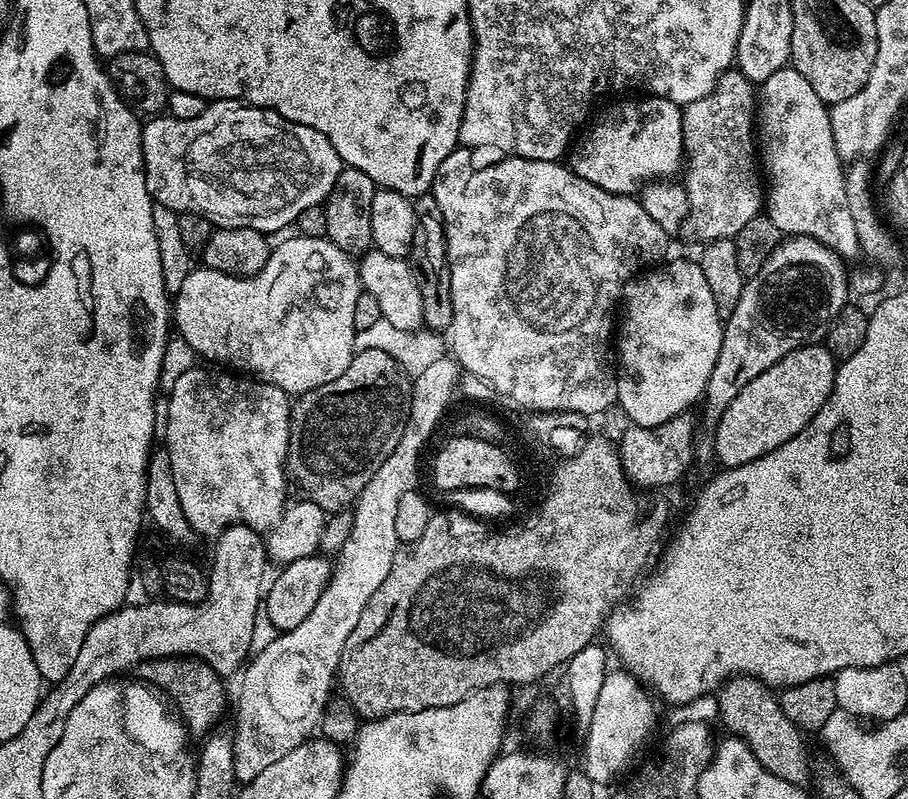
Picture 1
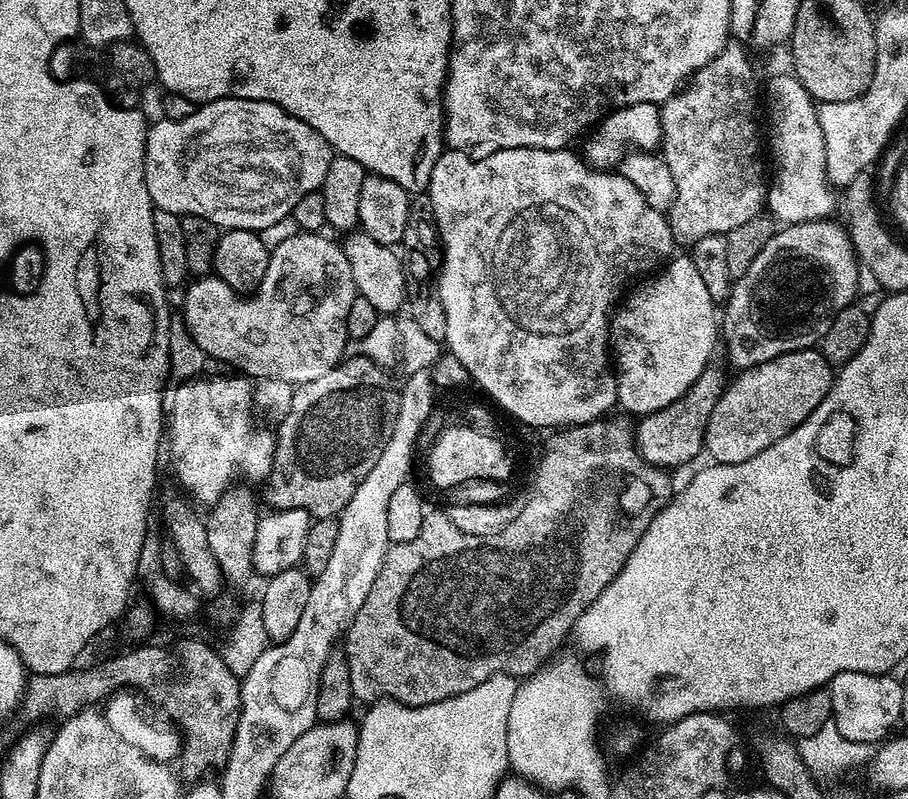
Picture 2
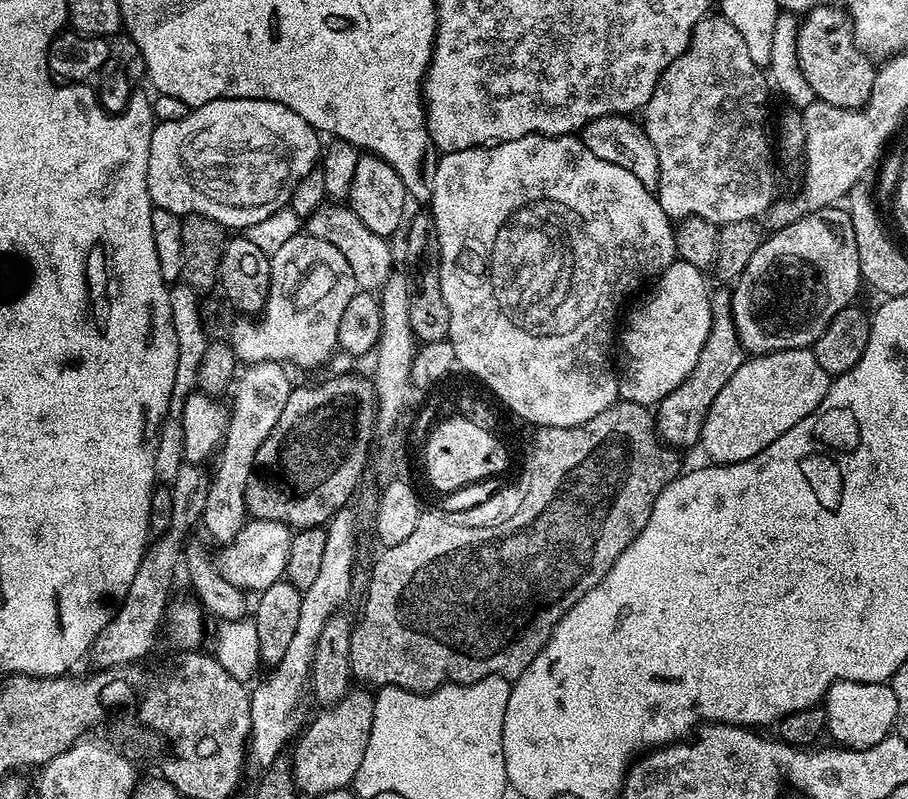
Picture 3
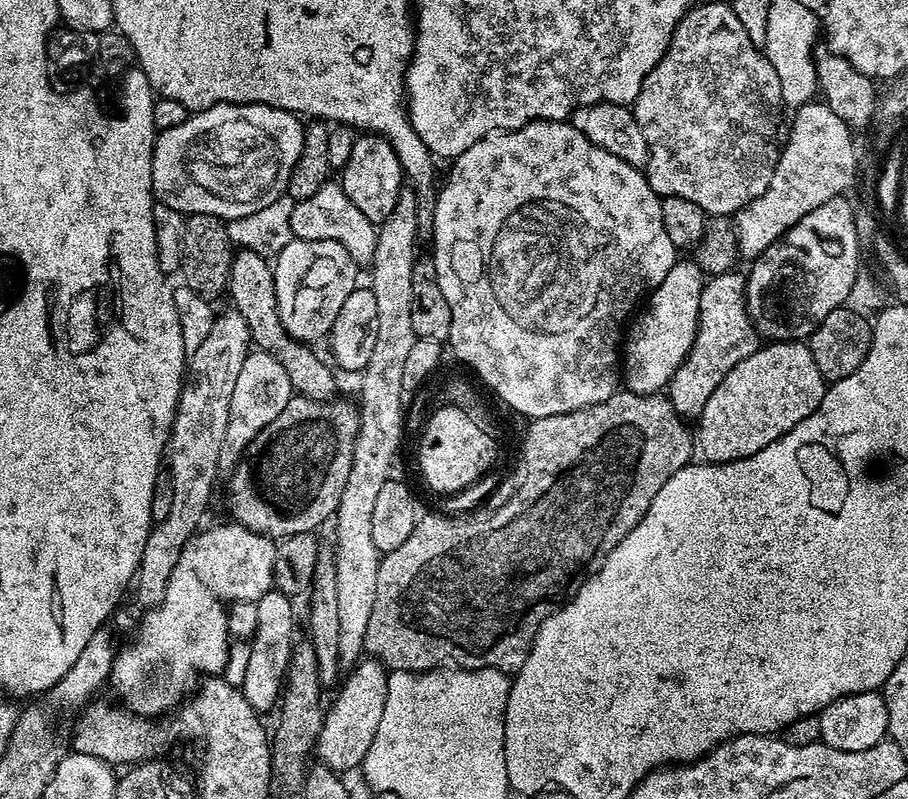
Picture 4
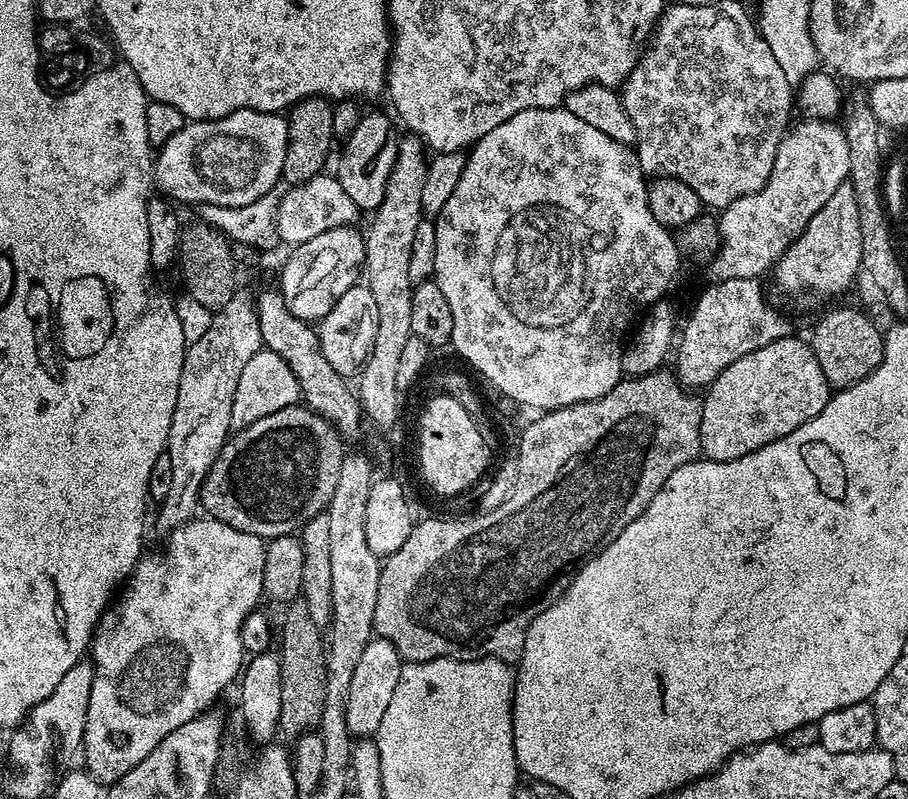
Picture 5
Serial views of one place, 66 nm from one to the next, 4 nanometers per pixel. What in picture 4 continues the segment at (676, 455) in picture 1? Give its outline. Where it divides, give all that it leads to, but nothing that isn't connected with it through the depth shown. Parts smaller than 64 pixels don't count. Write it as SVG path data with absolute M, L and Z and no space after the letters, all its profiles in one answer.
M733 270L705 279L702 298L698 298L694 340L682 366L674 370L666 389L668 401L679 416L699 418L710 394L718 390L718 382L722 382L722 378L730 374L738 362L742 362L742 358L750 358L750 354L762 347L762 337L748 316L748 309L744 307L745 277L738 273Z

